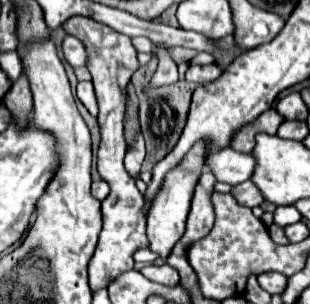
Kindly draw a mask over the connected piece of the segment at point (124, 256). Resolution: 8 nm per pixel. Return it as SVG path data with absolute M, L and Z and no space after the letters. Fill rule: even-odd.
M73 16L63 24L63 30L81 40L87 50L87 68L93 76L93 86L99 104L99 128L101 128L101 144L97 152L97 172L109 184L111 192L101 202L103 214L103 230L99 234L99 242L95 254L89 262L89 286L91 288L107 288L109 280L133 268L133 254L139 248L147 248L145 236L145 196L137 190L135 180L123 168L125 156L125 140L123 140L123 114L125 114L125 94L123 88L129 84L131 74L139 68L137 50L131 44L131 38L119 32L113 32L109 26L99 24L95 20Z

